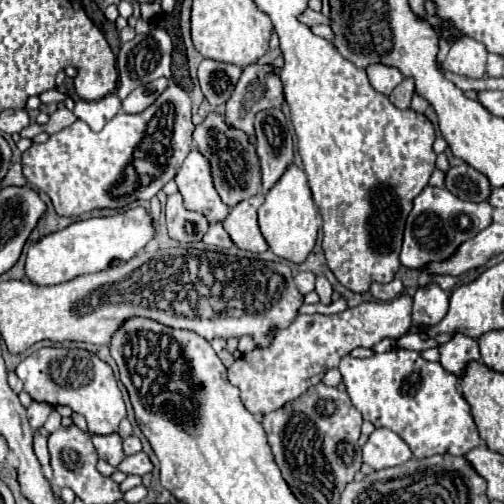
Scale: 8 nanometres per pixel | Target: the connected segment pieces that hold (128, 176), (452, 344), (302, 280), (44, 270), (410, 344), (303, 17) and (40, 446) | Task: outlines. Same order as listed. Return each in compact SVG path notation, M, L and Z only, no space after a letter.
M170 81L166 91L148 109L136 115L124 115L120 111L98 133L94 133L84 121L76 119L70 127L50 135L46 143L32 143L32 147L22 153L22 173L30 187L36 187L50 197L60 217L80 217L94 209L122 209L140 199L150 201L170 179L176 177L184 157L192 151L194 125L190 121L190 107L188 93Z
M454 333L448 343L442 343L440 347L440 363L446 371L454 375L462 375L464 365L472 359L480 359L478 341L460 333Z
M298 273L298 275L294 277L294 283L296 283L298 291L300 291L302 295L306 295L306 293L314 291L314 279L316 279L314 273Z
M136 207L128 213L112 217L92 217L76 221L62 231L40 237L28 247L26 255L26 279L36 285L58 285L74 277L108 269L108 261L128 261L138 249L142 249L154 237L154 225L146 209Z
M406 333L400 339L396 339L396 343L398 343L398 347L410 349L410 351L422 351L422 349L428 349L428 347L438 347L438 343L434 339L422 341L422 337L418 333Z
M312 9L300 13L300 15L298 15L298 21L302 21L302 23L308 25L308 27L312 27L312 25L316 25L316 23L328 23L328 19L326 19L322 13L316 13L316 11L312 11Z
M34 435L34 453L42 465L42 471L46 475L46 479L52 479L52 469L50 469L50 455L48 455L48 447L46 447L46 437L42 435Z

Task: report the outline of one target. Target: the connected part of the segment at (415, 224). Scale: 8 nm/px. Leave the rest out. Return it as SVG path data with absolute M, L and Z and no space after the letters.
M428 185L414 199L414 207L406 219L404 243L402 243L402 253L400 253L402 265L406 265L410 269L422 269L422 265L426 265L430 261L448 259L462 241L474 237L476 233L480 233L484 227L488 227L492 223L490 213L492 213L490 203L460 201L448 189Z

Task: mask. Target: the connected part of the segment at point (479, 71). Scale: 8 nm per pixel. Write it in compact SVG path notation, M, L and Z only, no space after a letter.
M462 37L452 43L450 53L444 61L444 69L464 77L480 79L486 73L486 57L488 51L480 41L472 37Z

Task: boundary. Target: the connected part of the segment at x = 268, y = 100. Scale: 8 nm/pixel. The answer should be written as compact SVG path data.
M248 65L226 103L226 121L254 135L254 115L284 105L284 83L272 65Z

